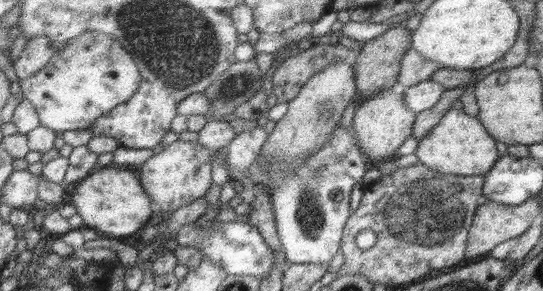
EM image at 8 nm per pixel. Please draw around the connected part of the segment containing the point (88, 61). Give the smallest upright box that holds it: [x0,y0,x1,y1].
[17,31,141,132]

